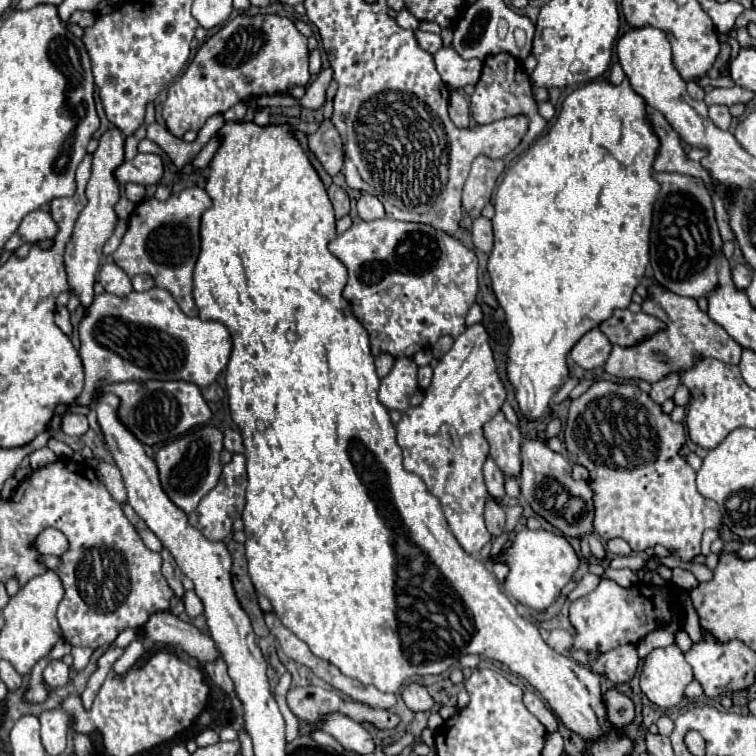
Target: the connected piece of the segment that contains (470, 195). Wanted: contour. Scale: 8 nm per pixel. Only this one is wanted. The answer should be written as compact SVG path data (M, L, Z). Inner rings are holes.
M477 156L471 164L469 178L463 188L463 208L471 218L481 216L483 206L491 200L497 178L505 170L507 158L489 158L489 156Z

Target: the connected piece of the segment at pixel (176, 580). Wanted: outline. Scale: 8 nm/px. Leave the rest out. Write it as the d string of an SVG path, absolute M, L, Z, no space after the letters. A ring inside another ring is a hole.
M167 548L161 550L161 556L163 556L163 576L165 576L165 580L169 582L171 590L175 592L175 596L177 598L183 598L185 590L183 590L183 584L181 584L183 574L181 574L179 566L175 564L175 560L173 560L173 556L171 556L171 552Z

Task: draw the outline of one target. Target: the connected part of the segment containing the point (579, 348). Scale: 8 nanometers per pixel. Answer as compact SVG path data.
M589 330L569 352L573 362L585 370L593 370L605 364L605 358L609 356L611 342L597 330Z

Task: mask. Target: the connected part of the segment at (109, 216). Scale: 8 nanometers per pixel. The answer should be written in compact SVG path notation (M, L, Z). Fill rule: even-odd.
M109 128L101 138L99 138L99 148L93 154L93 174L87 184L87 206L77 218L75 232L71 242L65 248L65 270L67 270L67 280L71 290L79 296L83 306L89 306L93 300L93 284L95 284L95 274L99 268L99 258L103 244L109 240L117 226L117 214L115 214L115 204L119 200L119 182L115 178L115 170L123 164L123 144L125 138L121 130Z

